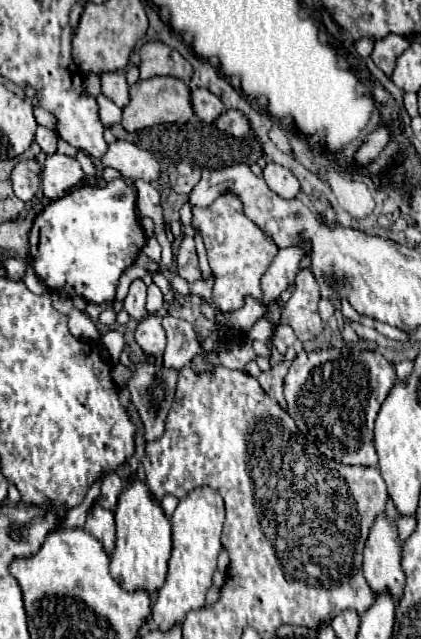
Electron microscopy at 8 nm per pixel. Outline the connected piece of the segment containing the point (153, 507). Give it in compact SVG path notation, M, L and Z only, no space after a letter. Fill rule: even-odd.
M137 475L127 479L127 487L119 495L115 509L117 521L117 549L111 555L111 575L127 591L147 589L149 593L159 589L167 575L167 561L171 555L171 521L163 513L159 501L155 501L147 483Z

